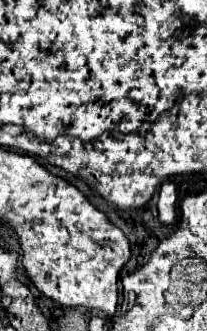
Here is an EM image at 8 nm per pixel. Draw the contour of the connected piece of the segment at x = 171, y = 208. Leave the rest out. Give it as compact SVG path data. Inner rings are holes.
M165 182L159 190L157 209L159 222L163 226L173 226L177 212L175 212L175 204L177 204L177 190L171 182Z

